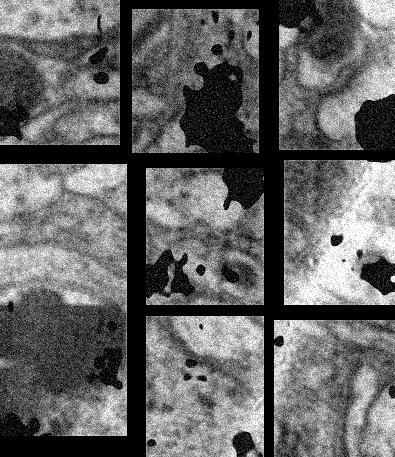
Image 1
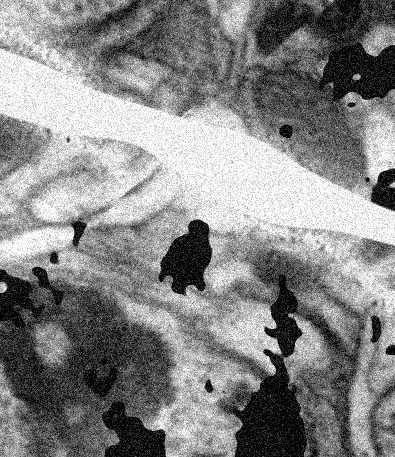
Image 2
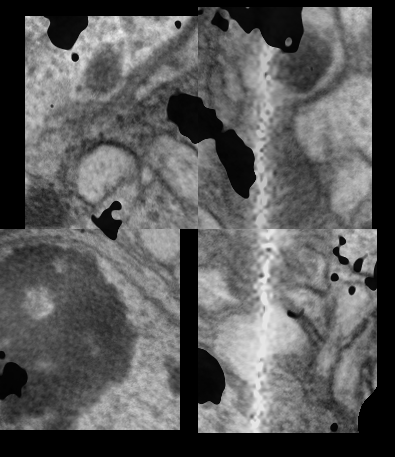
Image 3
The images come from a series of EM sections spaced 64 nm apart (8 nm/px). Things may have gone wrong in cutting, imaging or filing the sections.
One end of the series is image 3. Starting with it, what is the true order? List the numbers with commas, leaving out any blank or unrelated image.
3, 2, 1

